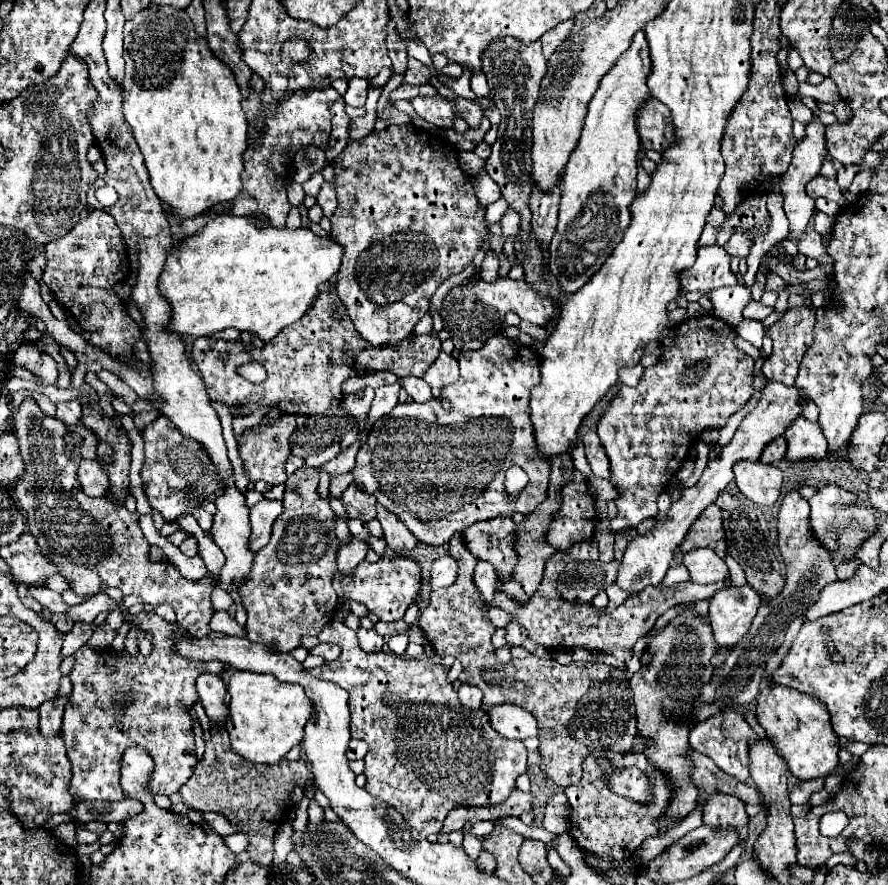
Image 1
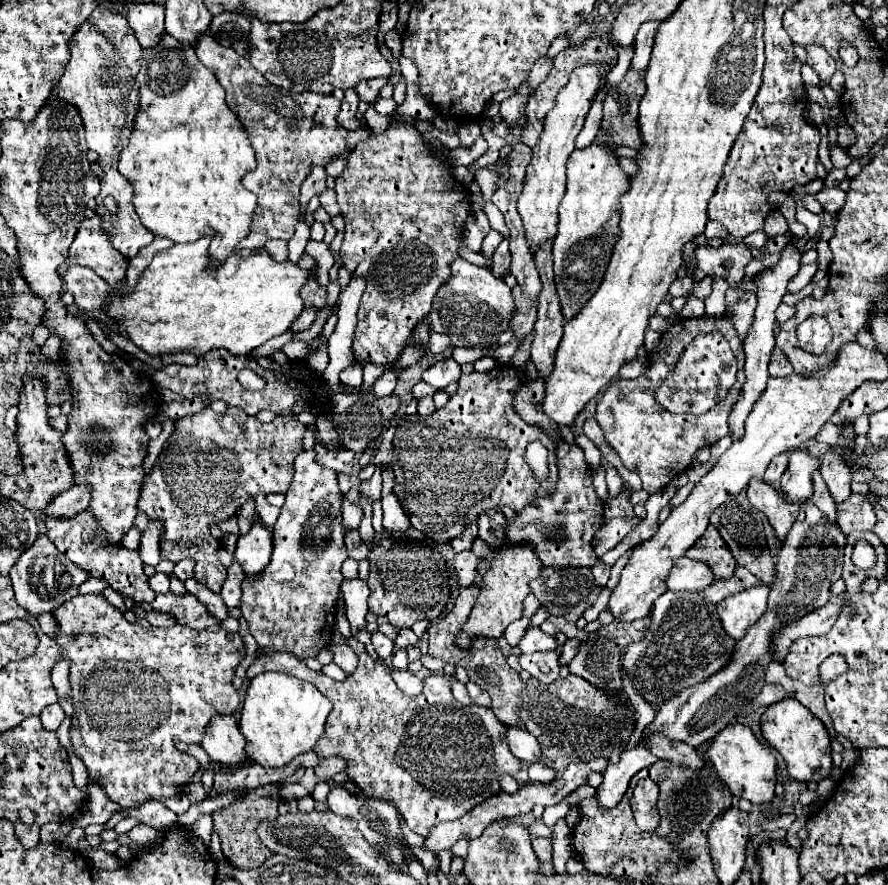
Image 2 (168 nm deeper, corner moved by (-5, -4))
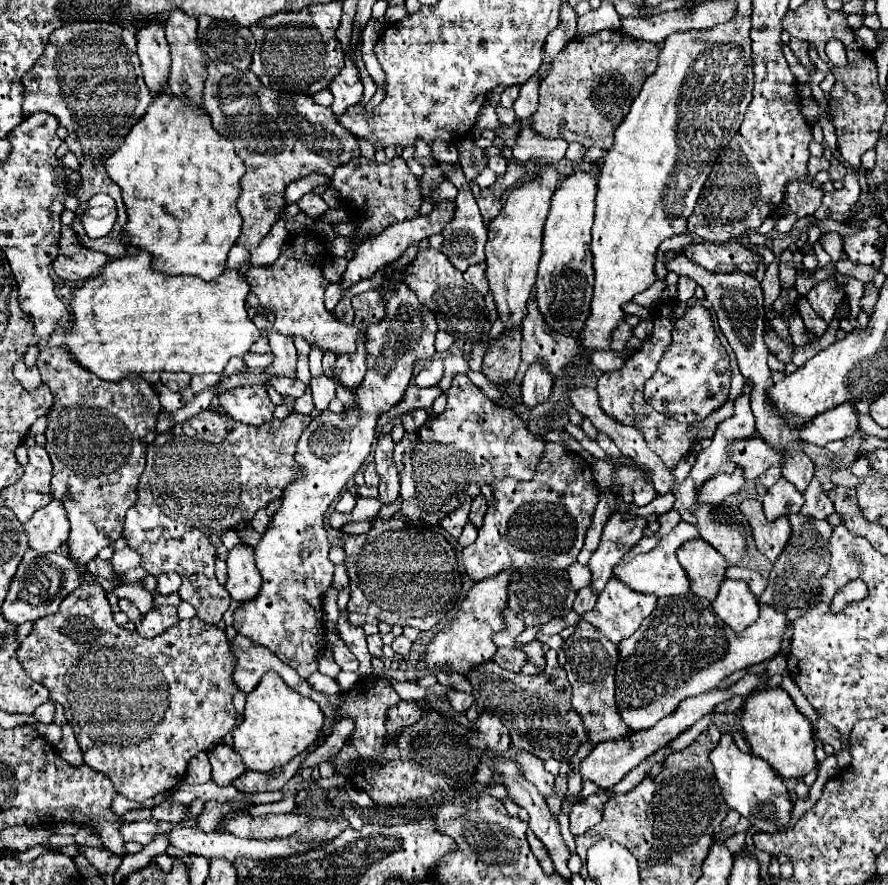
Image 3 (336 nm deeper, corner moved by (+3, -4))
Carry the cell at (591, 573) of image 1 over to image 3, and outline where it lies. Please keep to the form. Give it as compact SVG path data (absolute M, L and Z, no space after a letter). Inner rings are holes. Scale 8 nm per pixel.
M523 567L515 569L509 577L509 601L507 607L511 607L517 615L523 617L525 629L539 627L553 617L563 617L571 611L575 601L575 589L569 583L567 571L555 571L555 569L541 569L541 567Z

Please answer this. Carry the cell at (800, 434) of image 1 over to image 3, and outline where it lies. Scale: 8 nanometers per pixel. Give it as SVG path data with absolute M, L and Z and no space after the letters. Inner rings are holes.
M781 477L771 489L767 489L767 495L763 497L763 511L769 521L775 521L777 517L799 513L803 503L803 495Z

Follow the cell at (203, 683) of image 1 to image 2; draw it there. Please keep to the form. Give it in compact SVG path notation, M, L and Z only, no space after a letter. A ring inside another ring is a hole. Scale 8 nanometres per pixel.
M215 715L205 729L201 747L217 763L233 765L247 759L245 737L241 735L239 723L233 715Z

